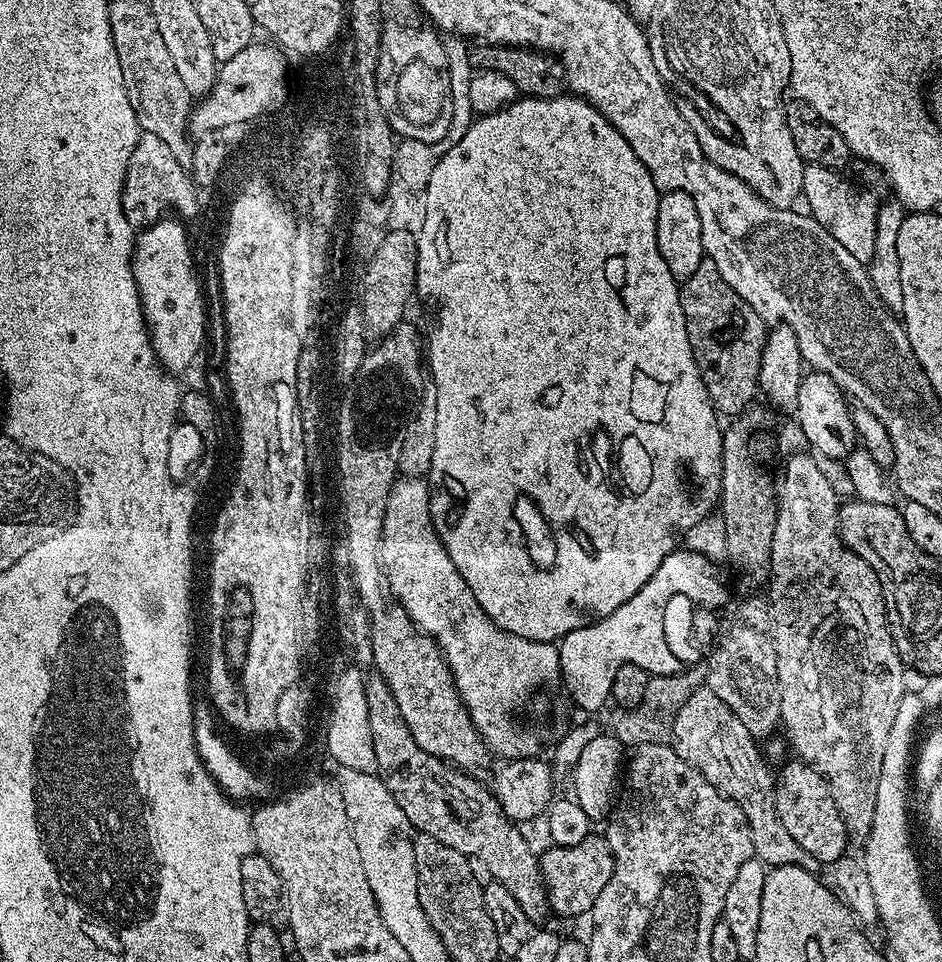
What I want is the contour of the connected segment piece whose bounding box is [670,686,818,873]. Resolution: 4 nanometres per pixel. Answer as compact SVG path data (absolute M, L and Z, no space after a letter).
M706 686L694 689L690 694L690 698L682 703L680 709L670 721L670 734L672 730L672 747L682 759L684 759L691 768L698 769L706 778L706 782L710 782L710 786L714 786L728 800L732 800L740 809L746 818L746 822L750 826L750 834L754 842L754 853L759 859L763 860L765 865L779 866L782 864L793 864L799 868L805 868L807 872L815 873L818 868L818 861L814 858L814 854L806 854L806 850L802 850L802 846L798 846L798 842L794 842L794 838L790 838L786 826L782 826L782 822L776 813L776 786L774 783L773 769L768 769L768 764L764 761L764 756L760 753L757 737L750 734L750 730L746 730L746 726L742 726L742 722L738 722L738 714L734 714L730 710L730 706L726 706L726 702L722 702L722 698L718 698L718 694L714 694L714 690L710 690Z

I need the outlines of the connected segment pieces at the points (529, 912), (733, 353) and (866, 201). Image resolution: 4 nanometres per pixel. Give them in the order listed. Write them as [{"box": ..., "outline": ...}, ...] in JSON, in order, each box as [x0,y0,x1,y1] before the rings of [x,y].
[{"box":[364,679,550,922],"outline":[[[369,679],[364,690],[378,775],[390,790],[394,802],[402,806],[402,814],[406,814],[413,829],[426,836],[436,836],[438,842],[458,850],[477,865],[485,864],[492,875],[489,877],[506,886],[506,890],[518,898],[522,910],[526,910],[526,918],[540,922],[550,916],[548,892],[544,889],[537,853],[532,853],[527,838],[502,811],[493,789],[489,785],[487,788],[483,779],[469,775],[455,764],[426,754],[426,750],[414,742],[386,681]]]},{"box":[680,258,766,418],"outline":[[[707,258],[700,263],[698,270],[694,270],[694,274],[690,274],[688,280],[683,281],[680,301],[682,314],[686,318],[688,341],[712,404],[721,417],[735,418],[755,401],[752,400],[755,396],[756,398],[758,396],[759,368],[762,362],[766,322],[732,289],[726,282],[726,278],[718,274],[714,262]]]},{"box":[804,164,880,262],"outline":[[[809,164],[804,169],[804,191],[806,202],[810,202],[812,219],[818,221],[824,229],[839,242],[843,248],[850,250],[854,258],[862,262],[871,261],[874,254],[874,234],[878,222],[880,204],[867,187],[850,181],[835,168],[823,168]]]}]

